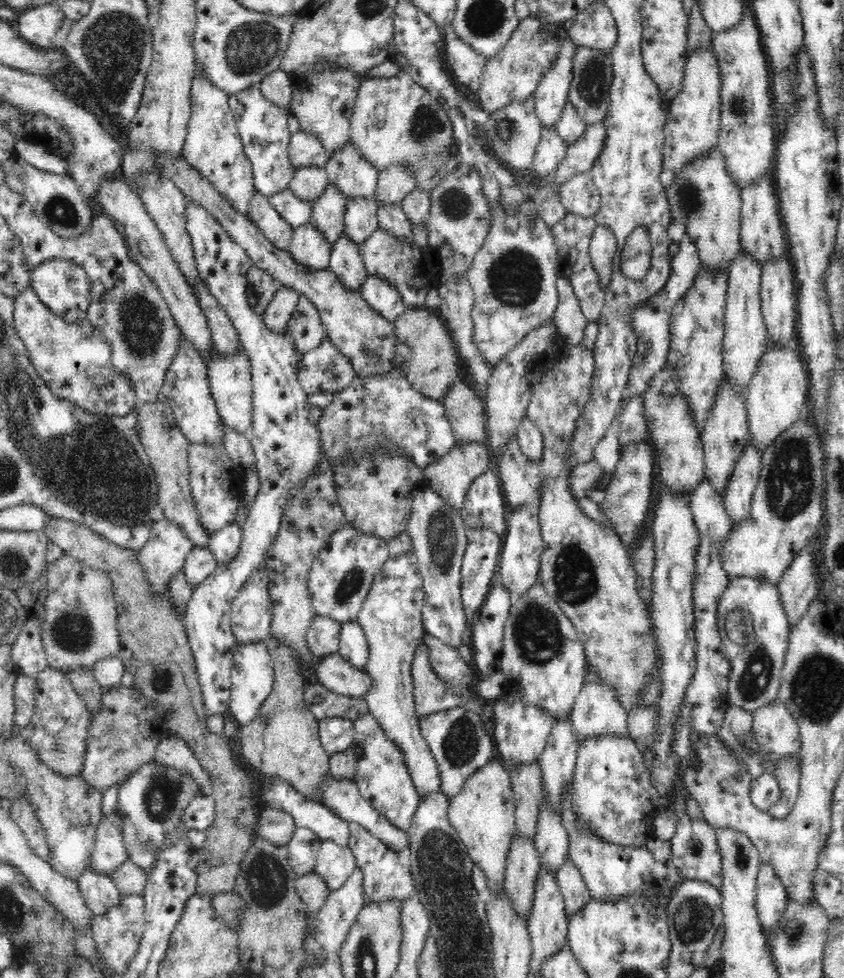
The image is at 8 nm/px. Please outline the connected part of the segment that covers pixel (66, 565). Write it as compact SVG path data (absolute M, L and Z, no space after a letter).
M64 554L62 558L49 564L47 575L47 598L45 603L45 622L42 623L42 643L47 656L47 663L63 673L76 667L93 668L97 660L119 656L121 648L118 631L118 610L113 592L113 582L107 574L86 565L72 556Z

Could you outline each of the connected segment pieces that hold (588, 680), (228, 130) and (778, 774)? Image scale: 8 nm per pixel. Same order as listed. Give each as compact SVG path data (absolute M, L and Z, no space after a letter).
M587 671L584 679L584 688L578 694L576 702L572 707L570 719L572 729L578 735L578 744L581 740L593 736L602 735L628 735L627 712L622 703L618 701L617 693L614 688L605 684L602 679L598 679L592 671Z
M201 64L196 65L196 78L190 94L191 118L187 126L187 136L183 145L182 159L191 164L200 176L210 180L210 184L226 200L234 211L251 219L250 202L257 190L254 187L252 163L246 157L239 134L236 118L230 109L226 92L214 87L204 78Z
M794 755L779 760L775 768L775 777L781 788L781 795L776 804L765 811L776 818L784 818L793 808L799 795L801 778L801 756Z

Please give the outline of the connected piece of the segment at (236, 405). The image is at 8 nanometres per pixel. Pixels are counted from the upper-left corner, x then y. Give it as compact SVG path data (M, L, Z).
M240 344L239 352L234 357L222 357L220 353L212 351L206 359L208 378L214 402L216 403L222 422L236 432L245 433L251 428L253 419L252 409L252 373L250 359L246 349Z

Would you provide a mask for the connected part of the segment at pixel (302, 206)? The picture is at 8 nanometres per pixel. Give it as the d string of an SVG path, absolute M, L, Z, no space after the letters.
M285 188L282 192L269 196L269 201L270 205L274 207L293 229L311 222L313 212L311 202L298 199L290 188Z

